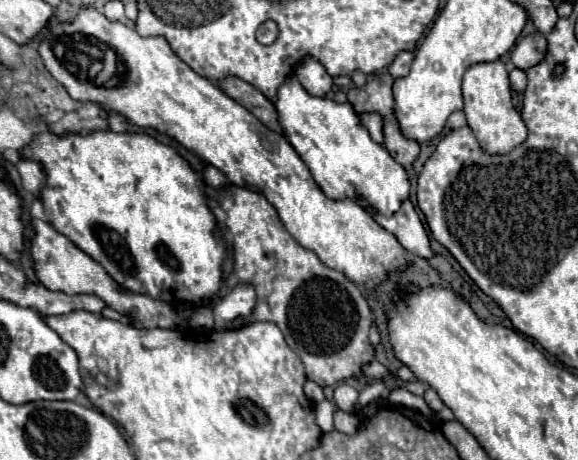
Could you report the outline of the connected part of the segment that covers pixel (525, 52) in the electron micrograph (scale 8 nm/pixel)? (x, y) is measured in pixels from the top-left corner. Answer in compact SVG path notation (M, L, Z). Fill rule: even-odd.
M536 31L532 35L522 37L516 43L516 47L510 53L510 59L512 59L514 67L526 71L526 69L542 63L546 53L548 53L548 41L546 41L546 37L542 33Z

